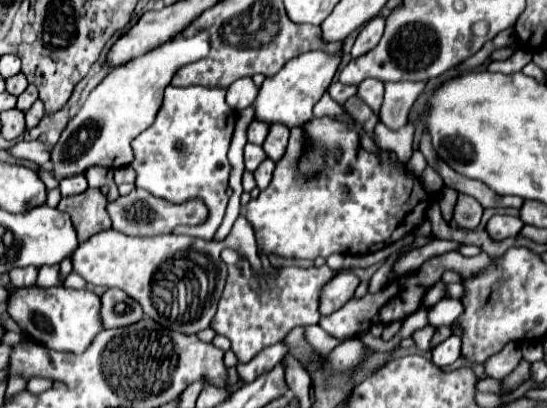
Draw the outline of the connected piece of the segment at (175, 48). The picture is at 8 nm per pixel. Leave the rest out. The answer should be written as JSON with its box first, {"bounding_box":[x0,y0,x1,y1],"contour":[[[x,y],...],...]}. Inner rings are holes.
{"bounding_box":[52,30,210,178],"contour":[[[198,30],[194,36],[186,38],[182,34],[172,40],[152,48],[150,52],[132,58],[116,68],[112,68],[102,82],[86,96],[78,114],[64,128],[58,144],[52,150],[52,168],[56,178],[76,176],[86,172],[90,166],[122,168],[134,160],[132,140],[154,124],[158,110],[162,108],[164,88],[170,84],[174,74],[200,58],[210,50],[208,30]]]}

